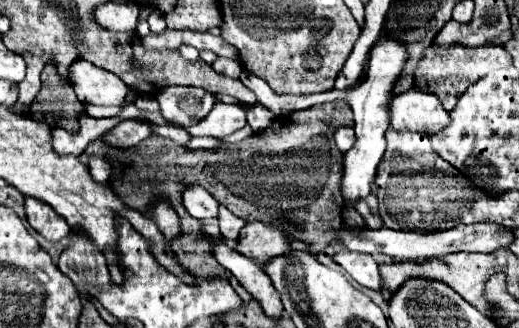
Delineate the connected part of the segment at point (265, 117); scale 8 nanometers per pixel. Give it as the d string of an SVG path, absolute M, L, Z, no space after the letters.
M257 102L257 104L253 104L246 111L246 118L248 124L255 132L261 132L261 130L265 130L265 128L273 122L275 114L273 114L269 108L265 108L265 106L261 106L261 104Z

